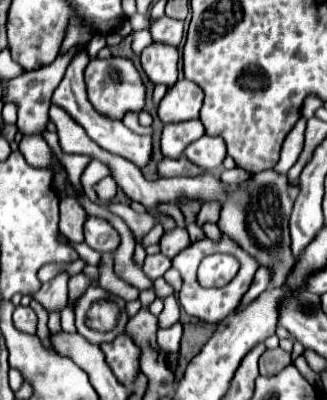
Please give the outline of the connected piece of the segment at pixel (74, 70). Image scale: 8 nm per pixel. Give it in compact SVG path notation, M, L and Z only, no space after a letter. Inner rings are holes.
M78 52L78 54L74 56L74 60L70 62L70 66L68 66L68 70L66 70L66 74L64 74L64 78L62 78L62 82L58 84L58 88L56 88L54 94L52 94L52 102L58 104L60 108L64 108L64 110L86 130L86 134L88 134L98 146L102 146L104 150L108 150L108 152L112 152L112 154L118 154L118 156L128 158L128 160L134 162L138 168L146 166L146 162L148 162L148 158L150 158L150 152L152 152L152 138L150 138L150 136L140 136L140 134L132 132L130 128L126 128L122 120L114 120L114 118L110 118L110 116L104 116L104 114L100 114L96 108L92 108L92 104L90 104L90 100L88 100L88 96L86 96L84 76L82 76L82 74L84 74L84 68L88 66L88 62L90 62L88 52Z

